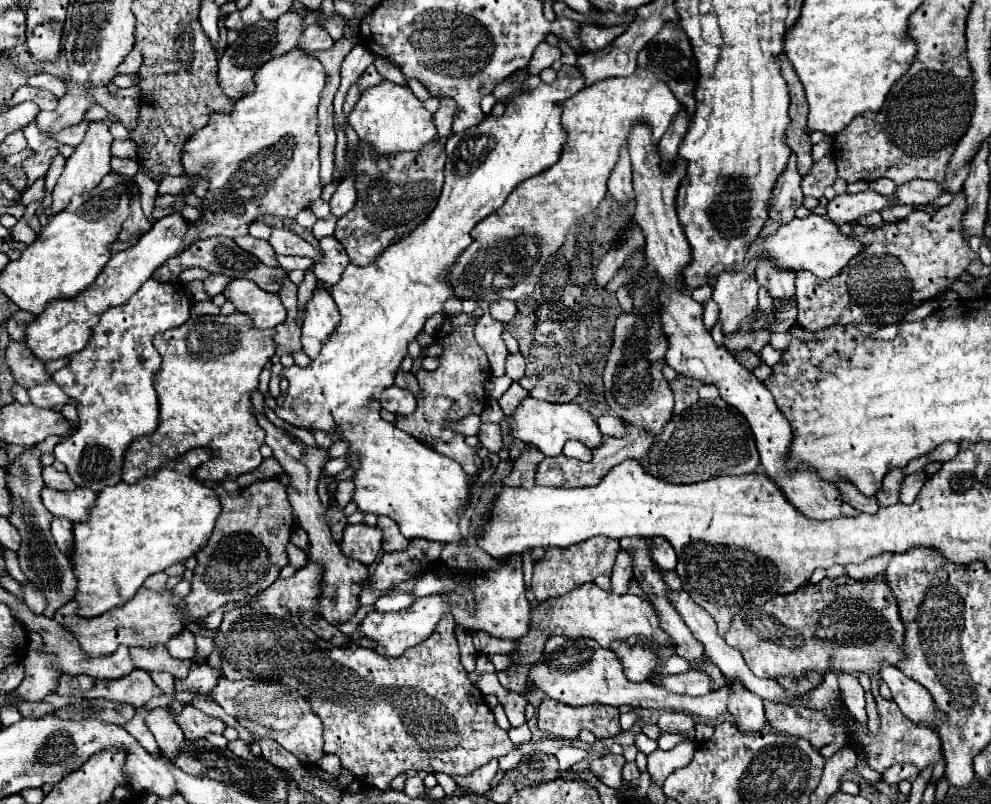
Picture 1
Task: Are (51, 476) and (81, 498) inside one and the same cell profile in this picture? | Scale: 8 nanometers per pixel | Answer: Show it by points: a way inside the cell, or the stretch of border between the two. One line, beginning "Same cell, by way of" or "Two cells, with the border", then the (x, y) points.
Two cells, with the border (45, 486), (49, 487), (50, 489), (55, 489), (56, 491), (71, 491), (76, 489), (77, 486)

